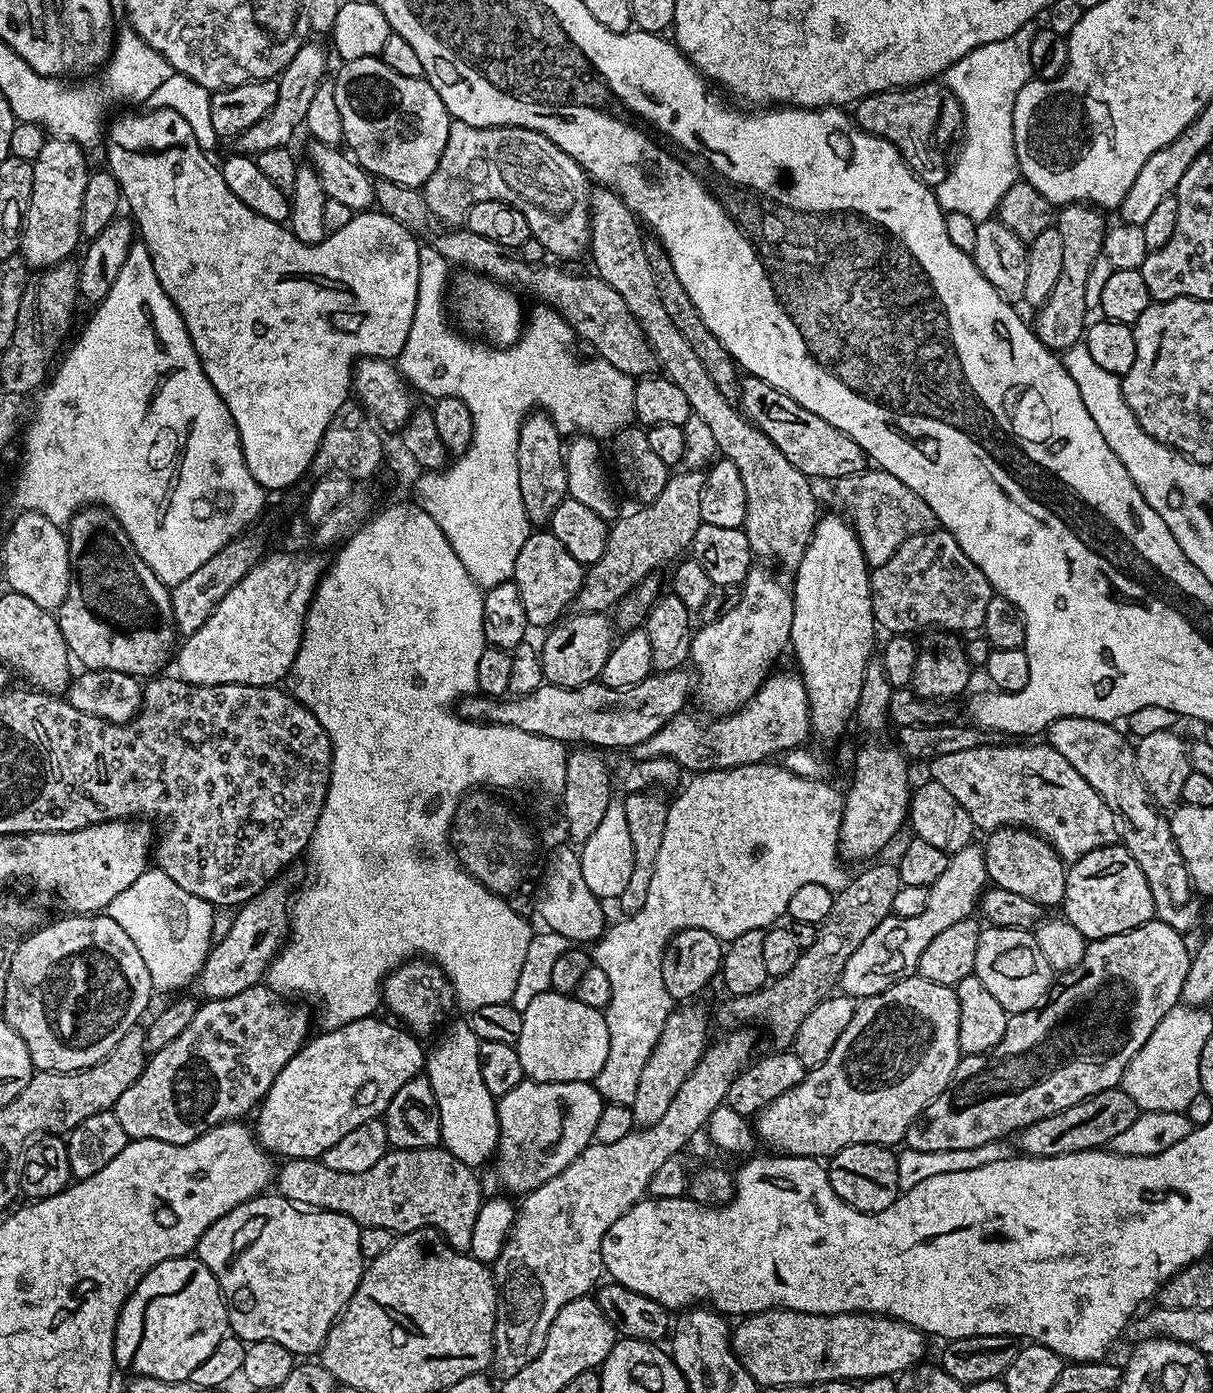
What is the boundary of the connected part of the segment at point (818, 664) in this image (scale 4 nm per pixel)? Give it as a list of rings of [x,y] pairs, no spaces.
[[[821,515],[813,532],[813,538],[802,554],[802,562],[794,569],[796,581],[791,581],[792,619],[791,651],[796,651],[800,663],[798,675],[804,681],[810,702],[811,735],[820,740],[836,740],[844,732],[848,720],[853,719],[858,698],[862,694],[862,682],[868,661],[873,659],[872,647],[876,644],[878,625],[872,609],[870,594],[870,569],[862,554],[862,546],[856,531],[843,515]]]

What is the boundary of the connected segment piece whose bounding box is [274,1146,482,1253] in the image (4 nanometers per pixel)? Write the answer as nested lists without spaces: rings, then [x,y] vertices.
[[[443,1146],[392,1148],[362,1174],[330,1170],[320,1158],[285,1159],[281,1164],[274,1176],[275,1191],[297,1206],[346,1214],[361,1228],[382,1226],[397,1234],[434,1228],[454,1250],[471,1250],[474,1222],[482,1203],[482,1180],[472,1166],[456,1160]]]

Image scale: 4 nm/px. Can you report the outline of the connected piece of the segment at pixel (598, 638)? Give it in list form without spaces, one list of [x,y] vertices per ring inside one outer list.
[[[580,612],[576,616],[569,615],[547,629],[544,645],[539,645],[538,651],[545,681],[549,684],[557,684],[563,688],[581,688],[583,684],[591,684],[599,681],[602,666],[606,666],[606,658],[610,654],[614,643],[614,624],[605,613]]]

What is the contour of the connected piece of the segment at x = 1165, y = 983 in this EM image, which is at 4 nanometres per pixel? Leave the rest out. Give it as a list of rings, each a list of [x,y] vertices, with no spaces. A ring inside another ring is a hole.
[[[1150,919],[1142,926],[1138,926],[1129,932],[1107,936],[1101,940],[1090,940],[1084,945],[1082,962],[1074,966],[1068,972],[1061,972],[1058,976],[1058,982],[1053,983],[1046,999],[1039,1006],[1026,1010],[1025,1012],[1013,1012],[1008,1017],[1006,1034],[1002,1034],[1002,1042],[994,1046],[988,1052],[974,1052],[961,1055],[958,1066],[942,1094],[934,1098],[924,1108],[923,1114],[908,1127],[906,1137],[907,1147],[914,1150],[974,1150],[974,1146],[986,1146],[1003,1141],[1004,1136],[1019,1133],[1021,1128],[1030,1126],[1042,1118],[1050,1118],[1050,1114],[1058,1114],[1058,1110],[1066,1110],[1102,1090],[1110,1090],[1117,1087],[1123,1078],[1123,1072],[1127,1064],[1142,1046],[1146,1045],[1146,1040],[1150,1034],[1153,1034],[1158,1022],[1162,1021],[1163,1016],[1172,1007],[1180,1004],[1180,995],[1182,994],[1182,982],[1186,982],[1186,970],[1190,970],[1190,944],[1178,930],[1174,930],[1166,922],[1158,919]]]

